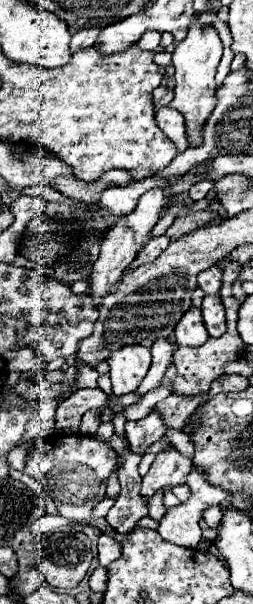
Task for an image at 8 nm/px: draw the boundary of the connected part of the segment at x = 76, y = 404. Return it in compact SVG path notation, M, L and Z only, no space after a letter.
M96 387L96 389L78 389L74 391L68 399L64 399L58 409L56 409L56 431L64 433L78 433L78 425L82 415L88 409L100 407L106 401L106 393Z

